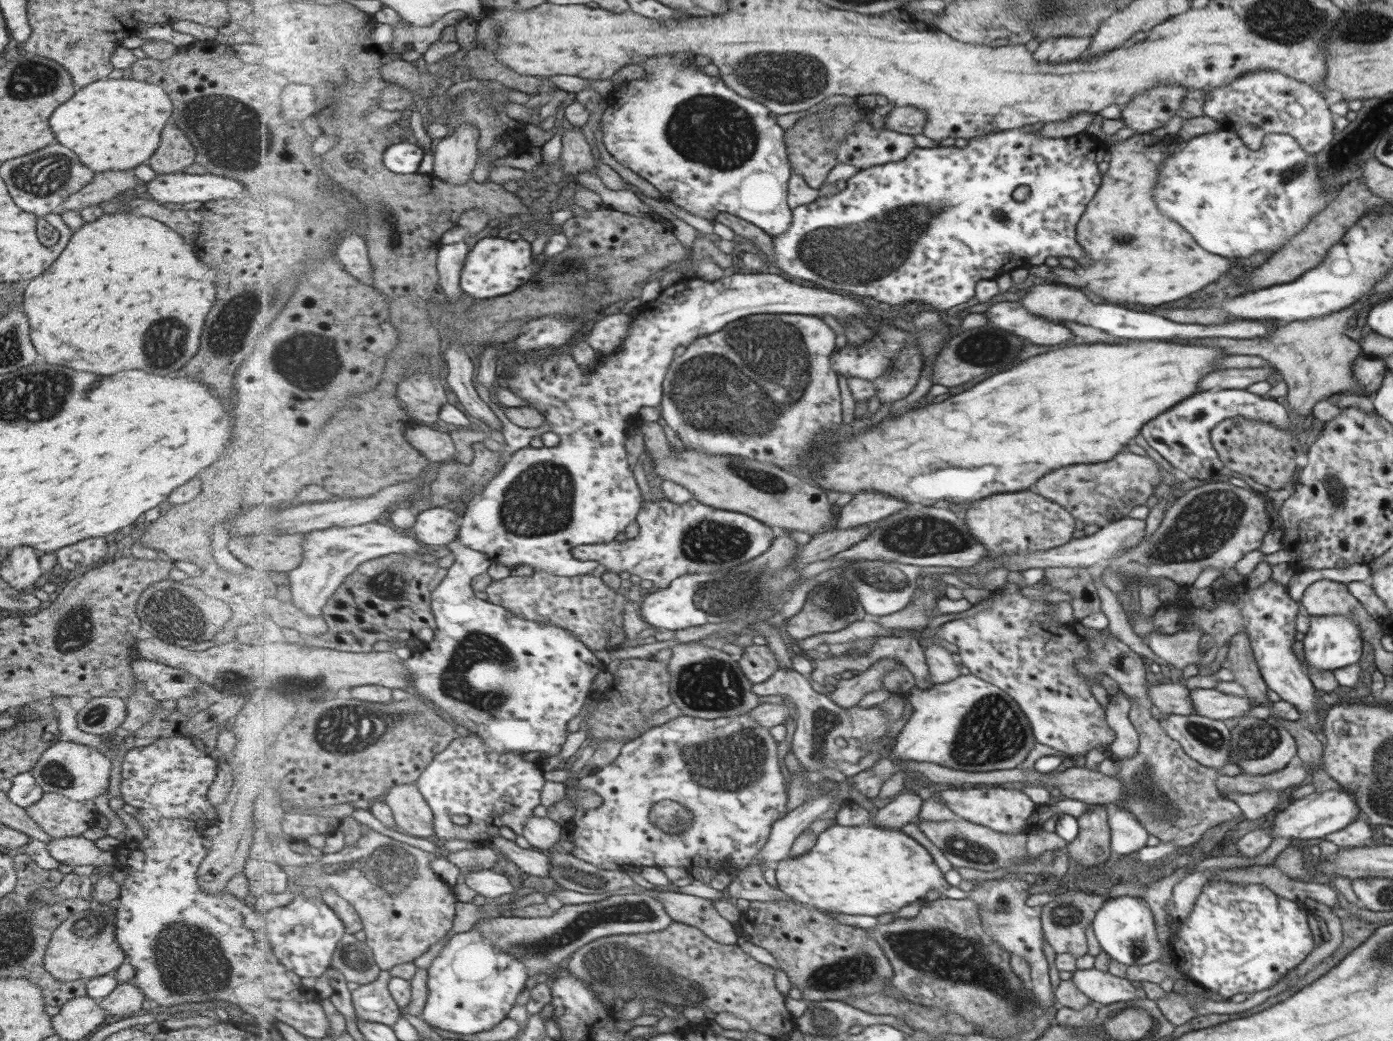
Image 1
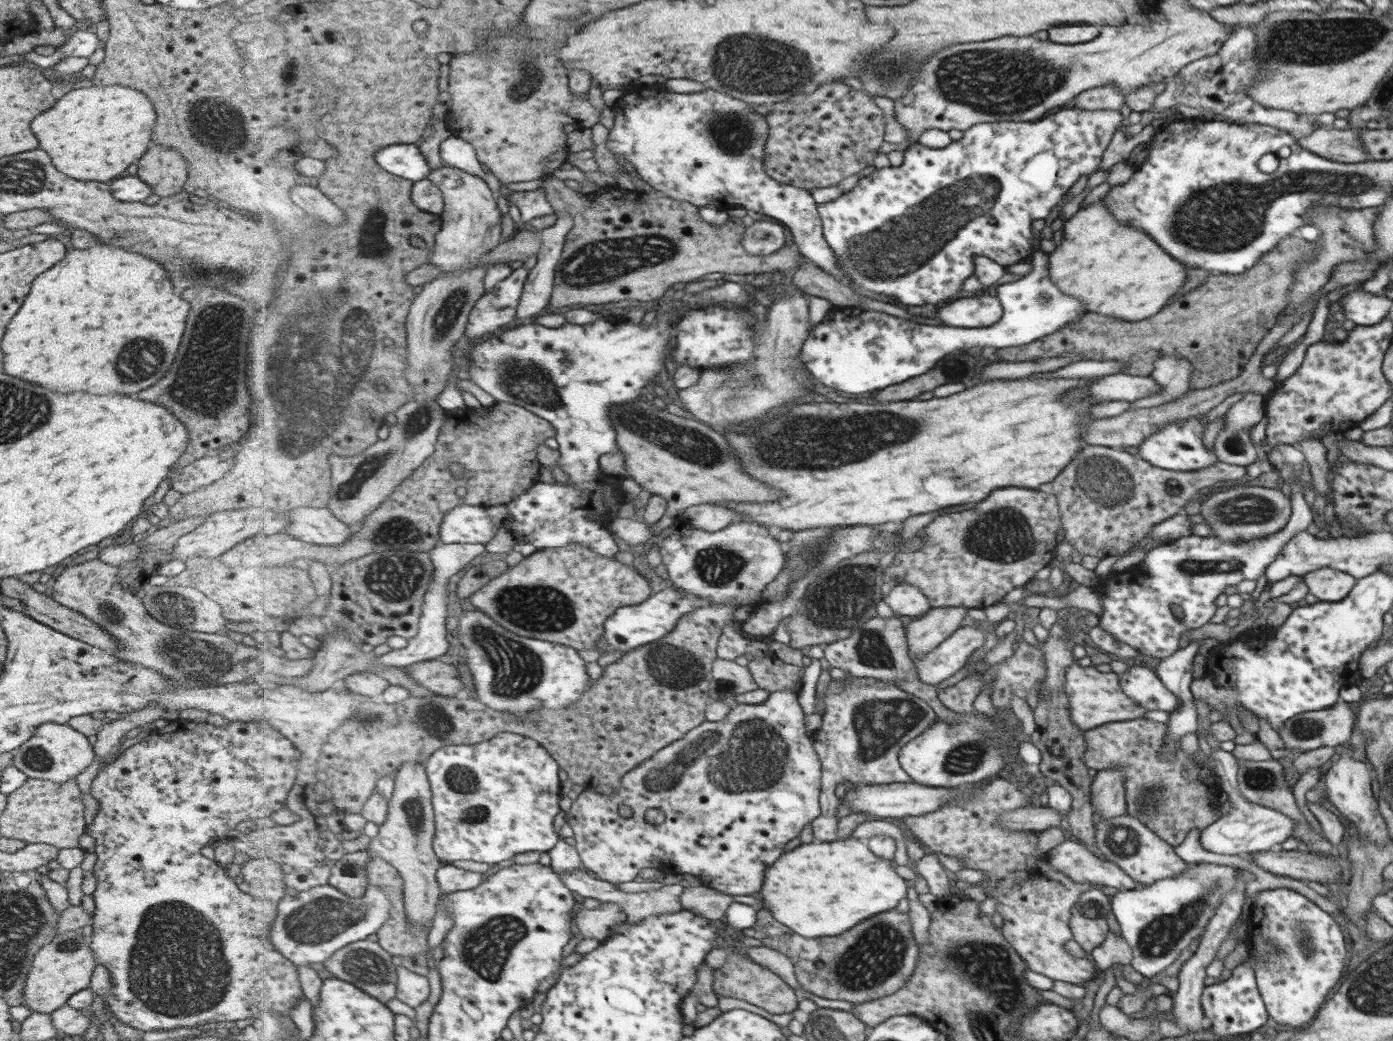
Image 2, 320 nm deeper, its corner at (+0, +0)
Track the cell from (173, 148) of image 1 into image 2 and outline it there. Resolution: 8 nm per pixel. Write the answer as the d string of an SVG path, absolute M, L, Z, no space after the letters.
M152 145L138 160L137 177L161 198L174 196L188 182L187 164L176 149Z

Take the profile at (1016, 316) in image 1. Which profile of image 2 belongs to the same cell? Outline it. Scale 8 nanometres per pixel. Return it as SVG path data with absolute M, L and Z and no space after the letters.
M972 294L972 297L944 304L938 310L938 316L948 326L976 330L998 323L1003 316L1003 305L999 297Z

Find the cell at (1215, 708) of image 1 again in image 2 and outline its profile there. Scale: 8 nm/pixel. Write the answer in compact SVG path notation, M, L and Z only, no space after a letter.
M1131 664L1124 673L1119 674L1119 683L1136 705L1148 711L1164 710L1171 713L1181 705L1180 698L1166 688L1160 676L1148 667Z

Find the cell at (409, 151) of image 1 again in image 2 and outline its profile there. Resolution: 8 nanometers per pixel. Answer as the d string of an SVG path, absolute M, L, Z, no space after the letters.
M392 144L377 152L377 160L392 174L415 183L435 176L430 161L416 144Z

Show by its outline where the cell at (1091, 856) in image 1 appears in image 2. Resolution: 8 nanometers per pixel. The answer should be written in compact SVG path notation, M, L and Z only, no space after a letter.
M1122 769L1098 771L1091 784L1091 803L1101 816L1101 823L1127 814L1127 778Z

